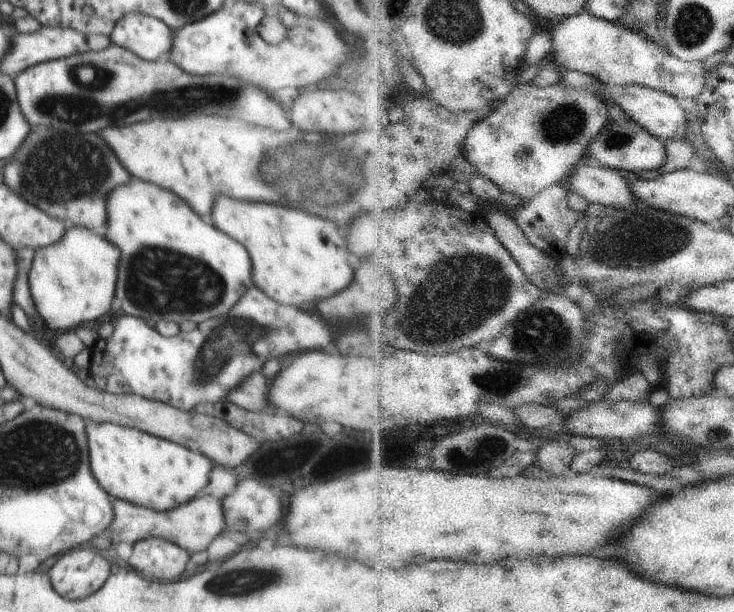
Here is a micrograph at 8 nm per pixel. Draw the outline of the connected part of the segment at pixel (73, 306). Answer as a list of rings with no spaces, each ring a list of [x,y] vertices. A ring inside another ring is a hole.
[[[84,226],[67,227],[57,243],[36,249],[28,285],[38,318],[56,332],[74,331],[76,326],[104,318],[116,296],[120,256],[118,246]]]

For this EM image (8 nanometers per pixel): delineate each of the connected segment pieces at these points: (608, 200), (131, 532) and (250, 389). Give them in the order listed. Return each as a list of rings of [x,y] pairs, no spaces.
[[[592,161],[580,162],[567,186],[570,192],[580,192],[591,203],[614,206],[618,210],[639,202],[630,182],[620,176],[620,170],[596,165]]]
[[[203,496],[202,498],[192,498],[186,504],[176,506],[172,510],[157,511],[122,499],[113,499],[114,518],[106,530],[109,531],[109,539],[113,546],[120,542],[134,544],[148,538],[163,538],[168,542],[180,545],[189,553],[202,552],[226,527],[224,511],[220,504],[222,504],[221,498]]]
[[[261,370],[252,372],[236,388],[228,392],[226,400],[246,410],[273,412],[275,409],[270,409],[266,396],[270,382],[272,379],[266,378]]]

